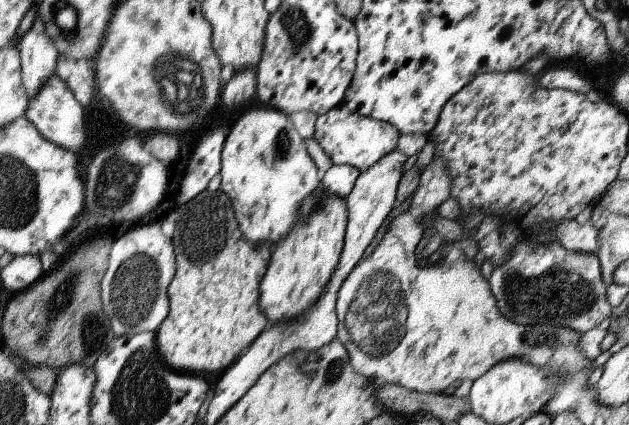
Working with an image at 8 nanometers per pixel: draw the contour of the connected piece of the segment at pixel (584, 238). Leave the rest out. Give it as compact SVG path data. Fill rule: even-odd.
M575 219L564 220L553 228L553 232L567 250L589 254L598 251L597 231L590 220L585 224L579 224Z

